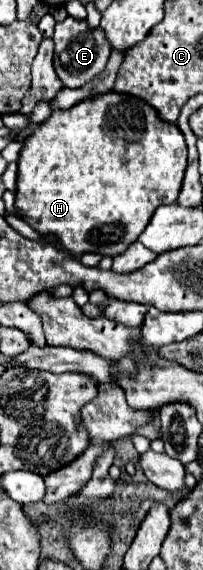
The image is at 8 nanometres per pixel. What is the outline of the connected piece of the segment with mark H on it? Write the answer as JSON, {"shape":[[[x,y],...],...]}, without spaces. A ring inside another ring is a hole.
{"shape":[[[108,92],[98,100],[84,100],[66,112],[52,112],[26,140],[18,158],[16,210],[38,234],[56,236],[58,244],[74,256],[96,252],[122,254],[148,226],[154,210],[178,200],[186,170],[186,142],[178,126],[154,116],[154,110],[134,96]]]}

